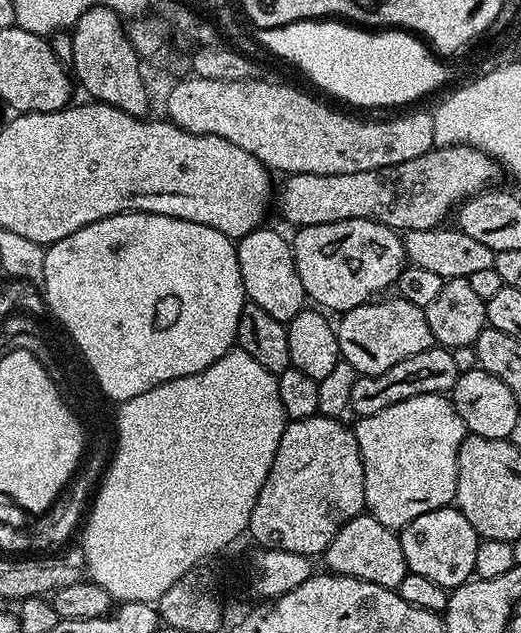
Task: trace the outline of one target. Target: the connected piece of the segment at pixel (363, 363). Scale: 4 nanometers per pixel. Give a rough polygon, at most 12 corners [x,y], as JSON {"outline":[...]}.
{"outline":[[394,295],[341,314],[341,360],[380,375],[435,348],[426,310]]}

